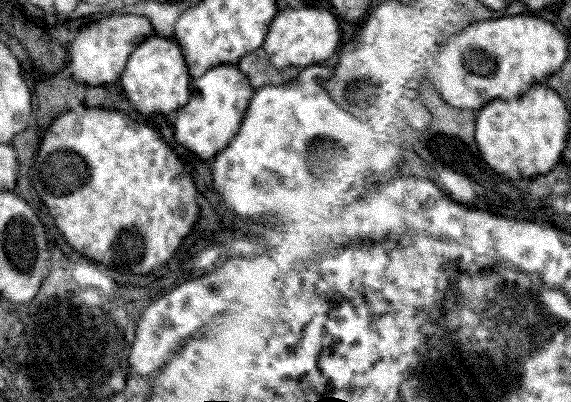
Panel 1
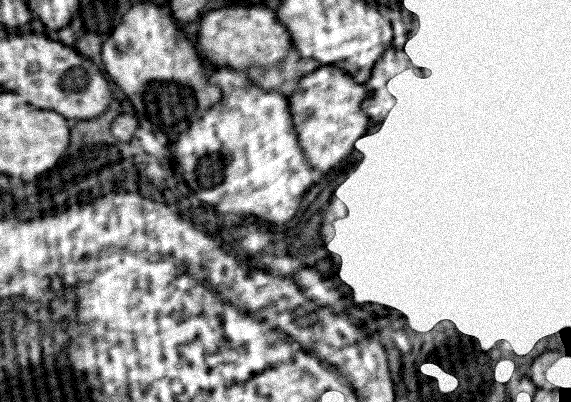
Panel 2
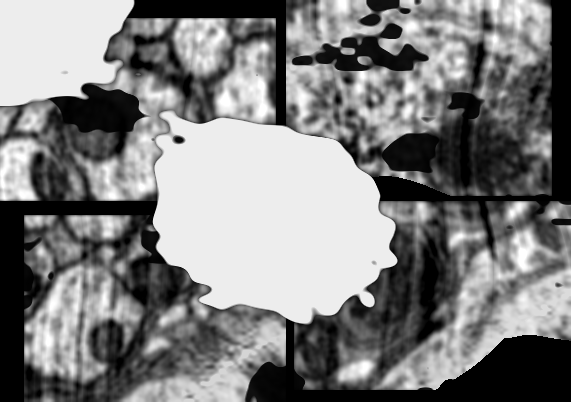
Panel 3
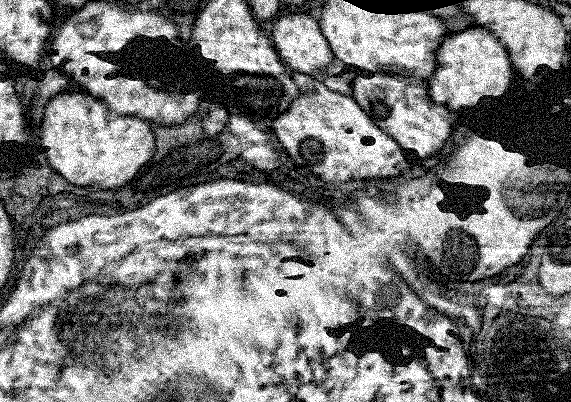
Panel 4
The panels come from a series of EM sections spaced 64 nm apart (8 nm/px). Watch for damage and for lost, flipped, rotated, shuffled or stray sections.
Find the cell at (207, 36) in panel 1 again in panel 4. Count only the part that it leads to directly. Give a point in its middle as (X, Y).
(367, 39)

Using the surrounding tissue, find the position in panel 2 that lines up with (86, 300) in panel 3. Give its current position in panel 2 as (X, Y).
(245, 131)

